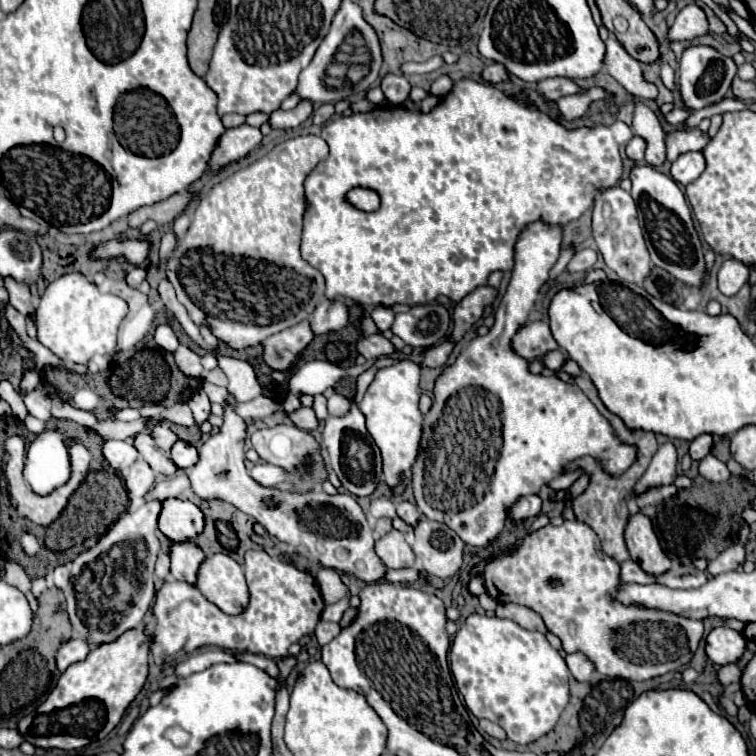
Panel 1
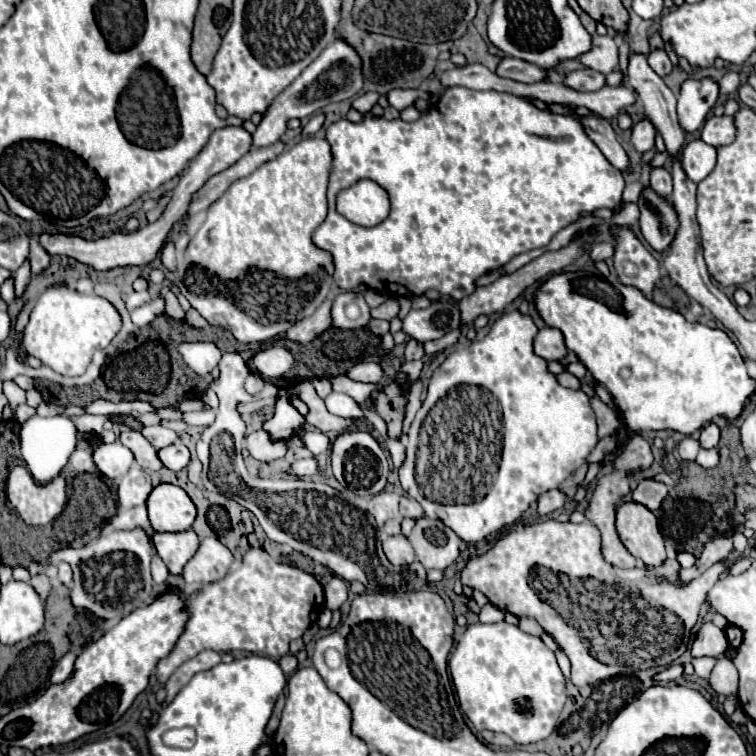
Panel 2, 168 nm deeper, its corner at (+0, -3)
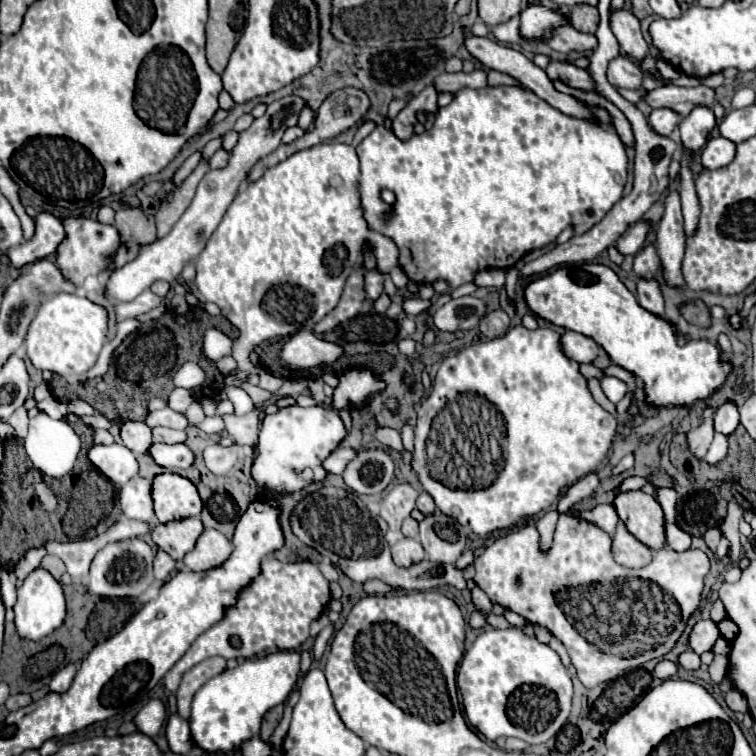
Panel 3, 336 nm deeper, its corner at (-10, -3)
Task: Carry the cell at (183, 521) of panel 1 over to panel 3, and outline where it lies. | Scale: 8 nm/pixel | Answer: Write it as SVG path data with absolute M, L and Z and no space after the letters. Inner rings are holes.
M172 472L154 476L152 500L154 500L154 512L160 522L198 516L202 510L202 500L194 484L188 478Z

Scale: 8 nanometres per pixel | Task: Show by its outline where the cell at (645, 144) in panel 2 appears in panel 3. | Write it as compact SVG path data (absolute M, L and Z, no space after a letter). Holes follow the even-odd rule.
M654 108L648 120L650 120L650 126L658 134L670 136L676 130L676 126L678 126L680 116L678 116L678 112L670 112L670 108Z

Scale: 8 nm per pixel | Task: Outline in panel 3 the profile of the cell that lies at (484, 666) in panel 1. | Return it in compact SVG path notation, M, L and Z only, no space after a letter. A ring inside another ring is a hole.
M490 628L482 632L474 640L472 648L464 654L464 660L458 666L458 670L460 670L458 688L462 694L464 712L470 724L488 740L496 740L500 736L514 736L528 744L542 744L554 738L568 720L572 700L572 680L564 664L560 662L560 656L550 646L538 642L534 636L526 636L520 628L508 628L508 630Z

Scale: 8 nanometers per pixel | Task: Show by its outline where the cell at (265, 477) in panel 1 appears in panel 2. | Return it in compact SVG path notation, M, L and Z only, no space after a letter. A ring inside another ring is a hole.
M303 456L298 458L298 460L296 460L288 470L286 470L286 474L296 476L296 478L302 478L302 476L314 476L316 470L318 470L316 460L314 460L312 456Z

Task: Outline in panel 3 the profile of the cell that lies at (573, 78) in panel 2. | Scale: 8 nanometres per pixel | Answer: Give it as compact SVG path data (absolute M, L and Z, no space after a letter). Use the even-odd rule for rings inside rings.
M622 56L610 60L608 82L612 86L626 88L626 90L640 90L642 88L642 80L644 80L644 74L634 62L630 62L630 60L622 58Z

